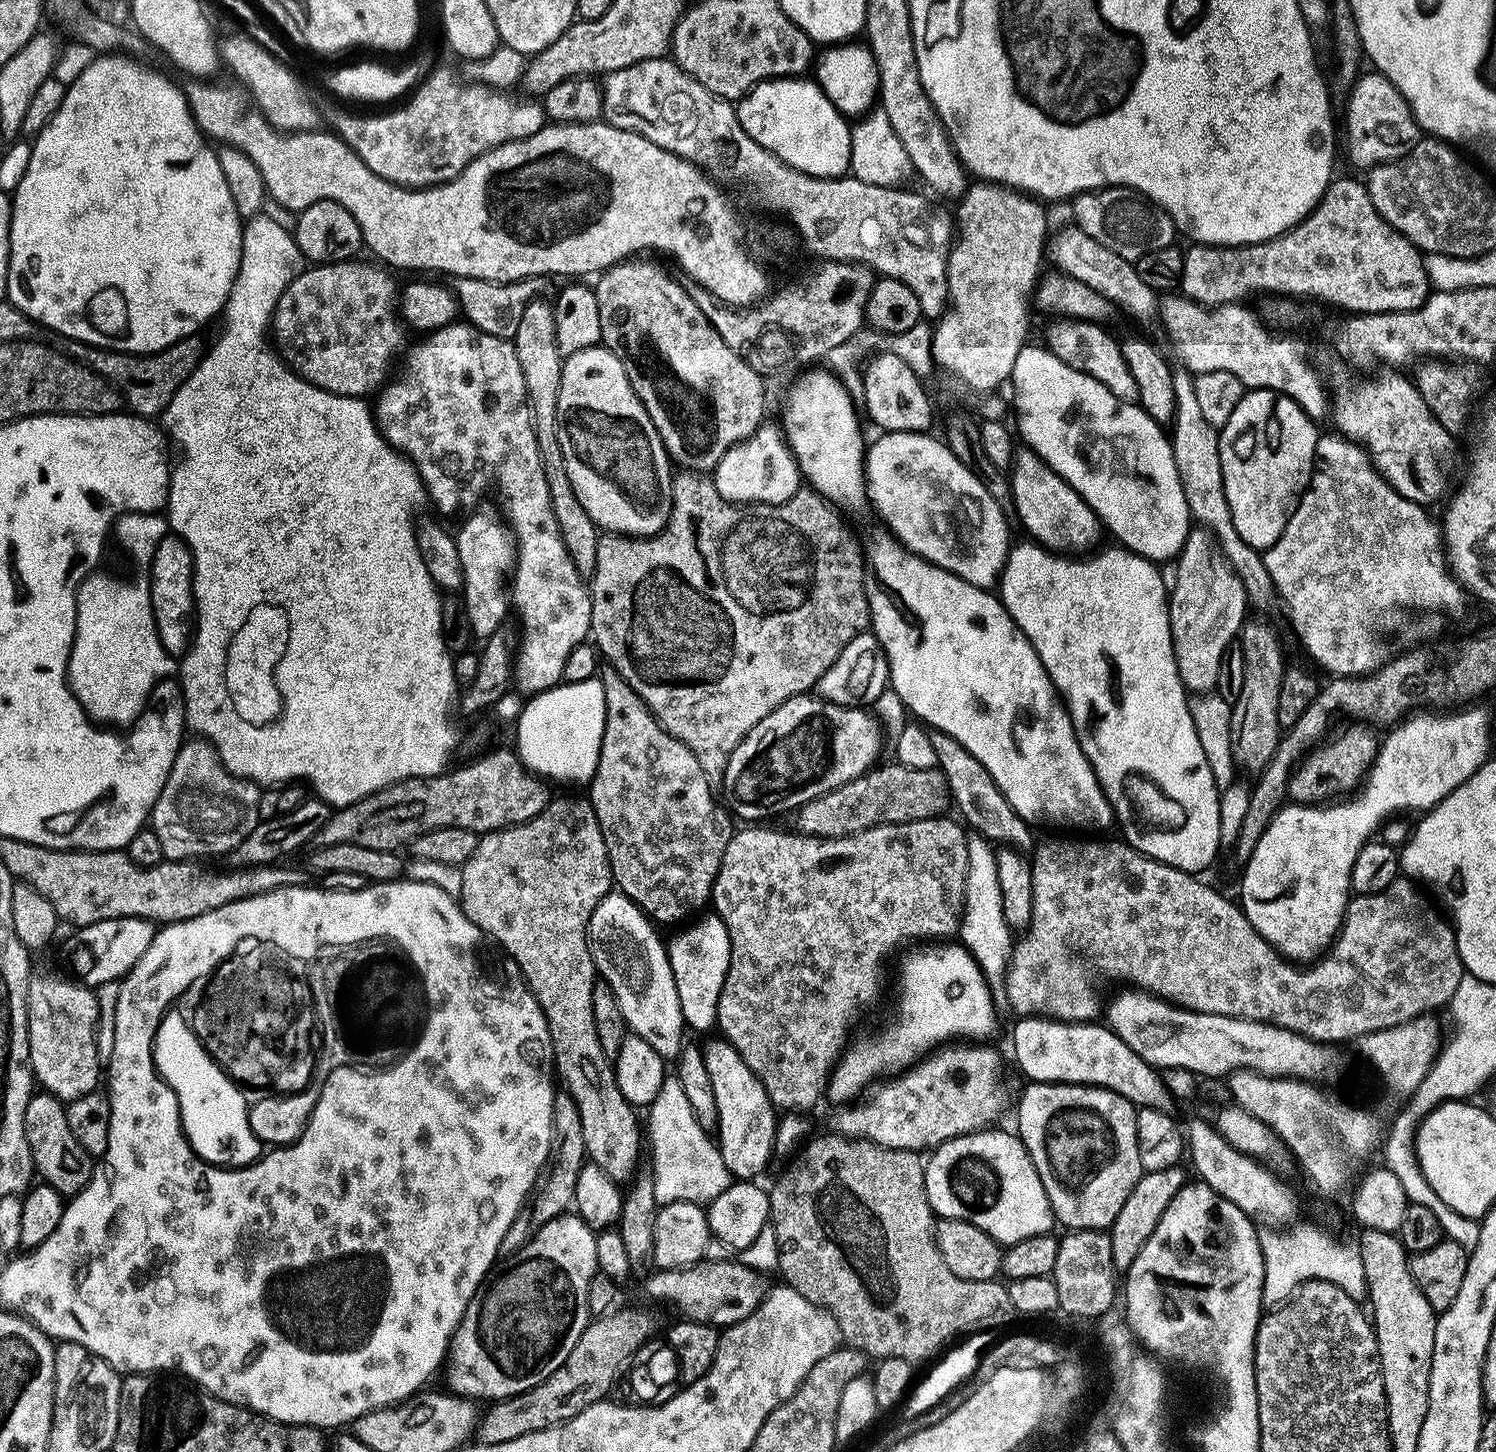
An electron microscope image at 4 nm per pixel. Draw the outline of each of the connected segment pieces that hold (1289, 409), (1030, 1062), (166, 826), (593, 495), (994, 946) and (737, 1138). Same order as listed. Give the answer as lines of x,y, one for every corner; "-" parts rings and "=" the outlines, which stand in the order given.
1254,388
1245,391
1242,402
1234,406
1234,414
1219,429
1220,457
1222,458
1222,486
1234,520
1234,530
1251,548
1266,550
1276,542
1286,526
1298,497
1309,487
1314,465
1317,463
1316,444
1321,433
1316,432
1317,421
1312,420
1288,396
1269,388
=
1022,1016
1012,1028
1012,1052
1016,1055
1016,1064
1037,1084
1090,1084
1094,1088
1109,1088
1114,1094
1126,1098
1137,1109
1152,1108
1154,1111
1169,1111
1174,1097
1161,1080
1161,1073
1148,1064
1118,1034
1100,1022
1076,1024
1070,1020
1053,1020
1046,1016
=
203,738
185,739
150,817
150,828
162,844
164,859
195,861
204,858
200,856
233,852
238,842
261,822
261,791
261,785
253,780
226,770
211,742
=
597,346
578,350
574,354
564,357
562,366
562,386
558,390
558,442
562,442
562,458
566,462
566,475
570,478
570,486
574,486
574,494
578,502
582,502
582,510
590,514
592,521
596,523
597,529
608,534
617,536
657,536
668,524
668,516
672,512
672,478
674,475
674,464
668,452
664,448
662,438
650,422
650,414
646,414
646,406
634,394
634,386
630,386
630,378
622,366
622,362
609,348
=
969,835
964,914
958,936
987,978
993,1000
1000,1002
1005,999
1004,978
1008,974
1008,961
1012,959
1014,932
1008,927
1003,914
1002,891
998,884
998,865
995,861
996,851
997,849
983,836
=
715,1038
707,1045
703,1045
702,1051
706,1070
710,1074
710,1086
714,1086
714,1102
718,1106
718,1147
721,1152
722,1160
726,1164
726,1170
732,1178
737,1181
755,1181
764,1172
764,1167
771,1160
774,1160
775,1134
778,1121
778,1112
772,1100
766,1094
762,1082
746,1066
746,1062
734,1050
734,1046
728,1040

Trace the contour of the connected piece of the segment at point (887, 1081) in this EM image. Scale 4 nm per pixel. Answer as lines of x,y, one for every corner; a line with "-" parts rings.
948,1042
937,1047
903,1074
881,1079
855,1102
837,1107
840,1109
832,1116
832,1124
836,1127
833,1129
854,1140
869,1140
878,1146
919,1153
923,1153
924,1148
934,1150
955,1136
991,1129
1008,1104
1008,1094
1004,1090
1004,1064
1000,1061
1000,1052
990,1045
988,1042

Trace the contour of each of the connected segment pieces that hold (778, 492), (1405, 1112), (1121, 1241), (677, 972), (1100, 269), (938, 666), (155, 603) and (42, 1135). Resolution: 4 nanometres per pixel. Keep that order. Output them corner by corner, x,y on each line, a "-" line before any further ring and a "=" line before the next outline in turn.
768,422
750,438
726,450
716,467
714,483
722,498
737,504
784,504
800,491
802,473
783,431
=
1407,1099
1398,1113
1387,1134
1385,1133
1382,1142
1382,1152
1384,1148
1383,1165
1394,1173
1402,1183
1403,1190
1406,1191
1409,1203
1424,1205
1438,1217
1441,1223
1444,1235
1447,1239
1458,1242
1462,1247
1472,1249
1477,1245
1478,1234
1480,1233
1480,1223
1473,1217
1458,1214
1457,1211
1451,1210
1438,1196
1434,1193
1433,1188
1421,1173
1420,1164
1417,1162
1415,1149
1416,1128
1424,1120
1425,1114
1422,1112
1412,1112
1412,1099
=
1175,1166
1145,1172
1143,1176
1138,1178
1134,1190
1130,1190
1122,1210
1118,1210
1118,1218
1114,1218
1112,1227
1107,1229
1110,1238
1112,1267
1116,1269
1117,1273
1127,1273
1128,1267
1134,1262
1134,1258
1138,1258
1138,1254
1142,1254
1142,1246
1146,1246
1146,1238
1150,1238
1150,1234
1154,1234
1154,1226
1158,1226
1166,1206
1170,1206
1174,1197
1184,1189
1186,1177
1184,1177
1181,1168
=
715,912
703,916
666,944
685,1025
698,1032
713,1031
717,1025
718,998
730,966
730,936
726,924
=
1065,226
1059,229
1050,240
1050,258
1051,254
1061,273
1090,286
1095,292
1101,292
1119,311
1121,308
1140,320
1148,320
1151,316
1153,319
1157,315
1157,289
1146,286
1146,282
1138,278
1135,263
1122,258
1122,254
1114,254
1114,250
1106,250
1102,242
1090,238
1090,234
1086,234
1081,228
=
879,530
872,536
872,541
866,544
866,583
868,585
868,605
872,615
870,631
878,638
884,647
888,659
888,678
890,688
898,693
905,708
917,721
923,722
929,729
945,732
950,738
957,739
990,772
990,777
997,783
998,789
1006,796
1006,800
1025,822
1031,826
1037,824
1061,824
1064,828
1108,828
1113,827
1114,817
1112,807
1082,750
1072,725
1072,719
1067,707
1047,670
1042,666
1034,646
1022,634
1020,627
1010,618
1006,606
999,595
989,589
979,588
945,568
939,568
921,556
915,556
907,548
900,545
899,540
887,531
=
169,534
160,540
148,568
151,608
163,648
174,658
183,657
191,643
195,600
193,598
192,552
180,537
=
37,1091
30,1098
30,1102
26,1102
24,1129
26,1142
30,1142
35,1175
43,1183
54,1186
54,1190
58,1190
60,1196
71,1198
78,1195
90,1182
94,1158
84,1149
82,1142
74,1138
74,1130
70,1130
65,1101
59,1100
51,1092

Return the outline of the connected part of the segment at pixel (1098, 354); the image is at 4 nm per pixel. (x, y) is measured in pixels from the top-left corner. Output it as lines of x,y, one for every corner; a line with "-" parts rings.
1060,318
1057,321
1057,324
1048,328
1048,351
1074,370
1085,372
1090,378
1102,382
1108,387
1110,394
1114,394
1119,400
1139,401
1138,386
1134,386
1134,374
1130,372
1130,366
1126,366
1126,358
1122,358
1120,340
1117,337
1112,337
1104,326
1090,320

